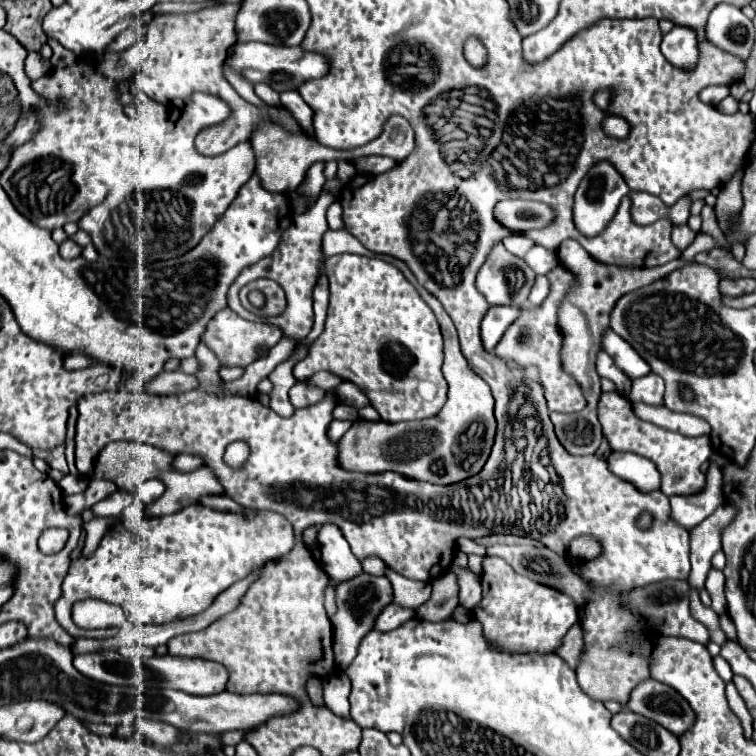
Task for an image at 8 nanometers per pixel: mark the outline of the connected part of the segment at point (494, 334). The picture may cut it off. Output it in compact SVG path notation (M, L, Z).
M490 306L488 308L488 312L482 320L482 330L480 330L482 344L488 352L494 350L494 346L506 332L506 326L510 322L514 322L516 316L518 316L518 308L512 308L512 306Z

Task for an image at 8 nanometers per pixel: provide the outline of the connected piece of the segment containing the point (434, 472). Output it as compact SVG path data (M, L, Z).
M378 254L376 258L382 258L396 268L404 272L404 276L416 286L420 296L426 300L426 304L434 310L440 330L444 336L444 378L448 382L448 402L444 408L428 420L414 420L414 422L366 422L360 420L356 422L342 440L338 440L338 460L344 470L354 472L400 472L408 478L414 480L426 480L434 484L456 484L462 482L482 470L490 456L490 448L494 442L494 432L496 432L496 420L494 420L494 398L490 392L490 386L480 378L474 376L474 372L468 368L466 358L460 352L458 344L458 334L456 328L442 308L440 300L426 292L410 272L410 268L394 258L394 256L382 256Z

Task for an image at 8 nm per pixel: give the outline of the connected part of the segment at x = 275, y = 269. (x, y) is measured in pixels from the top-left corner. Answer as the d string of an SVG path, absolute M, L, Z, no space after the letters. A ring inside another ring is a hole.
M322 190L320 192L320 198L316 200L316 204L304 214L304 216L296 216L292 226L282 234L282 244L280 248L262 258L260 262L244 268L240 272L240 276L234 280L234 284L230 286L230 292L228 292L228 306L242 318L246 320L258 320L256 314L244 310L244 306L240 304L238 300L238 292L244 284L248 284L250 280L256 280L256 278L272 278L276 280L282 290L286 292L286 310L280 314L280 316L274 316L274 318L266 318L268 322L280 326L284 330L286 336L292 336L296 340L302 340L310 328L312 328L312 322L314 322L314 312L312 312L312 290L318 282L318 276L320 276L320 268L318 268L318 262L320 262L320 244L322 244L322 236L324 232L328 230L328 222L326 222L326 212L330 208L330 204L334 204L338 198L330 192L330 190Z

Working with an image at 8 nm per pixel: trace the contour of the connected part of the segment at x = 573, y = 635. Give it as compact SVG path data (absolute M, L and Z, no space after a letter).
M578 620L578 622L568 630L568 634L564 636L564 642L562 642L560 650L558 650L558 656L562 656L572 670L576 670L578 664L580 664L580 658L582 658L582 654L584 654L584 646L586 646L586 644L584 644L584 630L582 630L582 624L580 624L580 620Z

